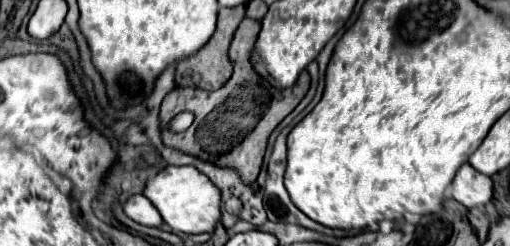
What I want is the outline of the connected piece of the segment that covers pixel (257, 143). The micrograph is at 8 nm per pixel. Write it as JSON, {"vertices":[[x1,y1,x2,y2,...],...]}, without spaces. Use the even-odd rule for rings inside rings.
{"vertices":[[245,18,239,24,235,38,231,42,231,48,229,48,233,76,227,80,225,86,221,86,215,92,205,92,205,90,195,90,195,88,173,88,165,96,161,104,161,112,159,112,159,120,161,120,159,130,161,130,163,144,167,148,181,150,185,154,191,154,203,162,211,162,221,168,233,168,247,186,255,182,259,176,269,134,289,112,293,112,293,108,301,102,301,98,309,90,307,70,299,76,293,88,287,88,283,92,255,74,249,62,249,54,253,50,259,30,261,30,261,24,249,18],[185,110,195,114,193,124,183,134,169,132,167,122,175,114,185,112]]}

